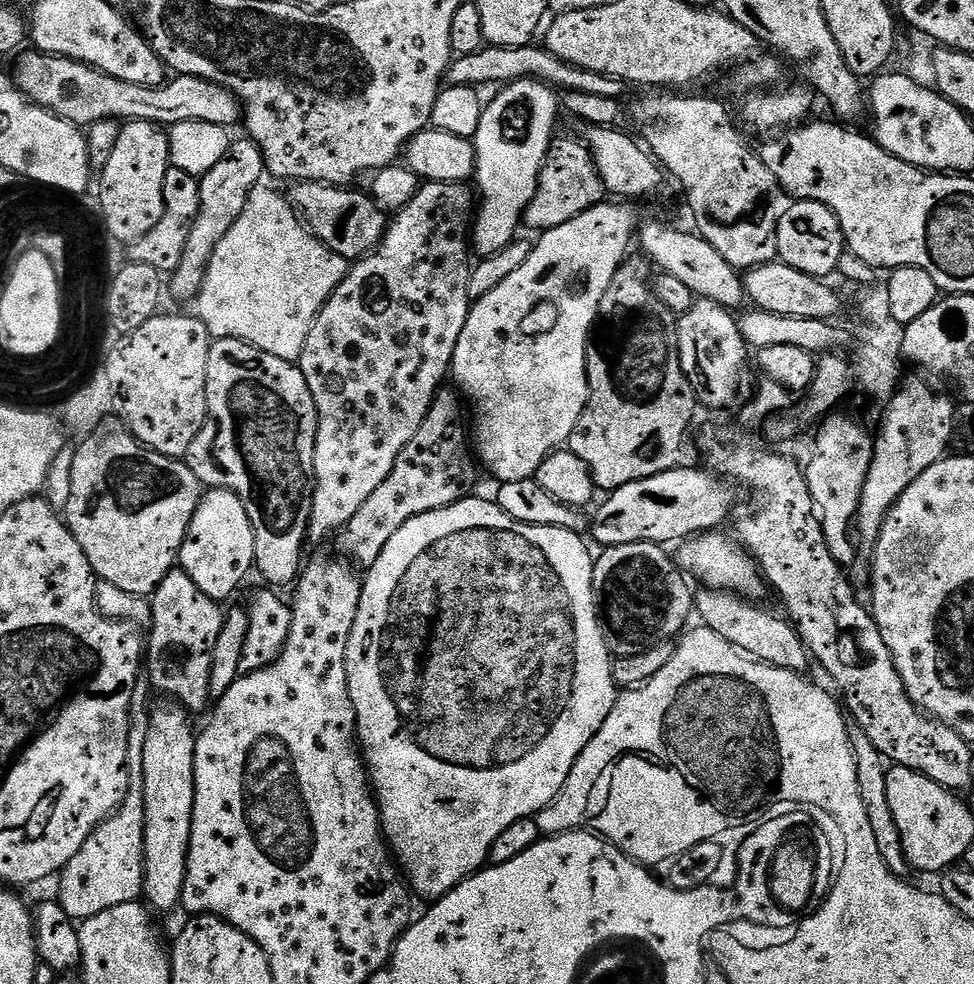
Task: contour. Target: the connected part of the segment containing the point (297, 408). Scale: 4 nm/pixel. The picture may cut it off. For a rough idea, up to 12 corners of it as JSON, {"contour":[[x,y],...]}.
{"contour":[[213,340],[186,457],[291,585],[308,540],[316,403],[302,370]]}

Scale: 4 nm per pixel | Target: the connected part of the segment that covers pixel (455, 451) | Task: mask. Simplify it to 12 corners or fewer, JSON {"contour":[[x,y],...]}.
{"contour":[[436,393],[339,551],[371,566],[410,518],[469,499],[465,405]]}

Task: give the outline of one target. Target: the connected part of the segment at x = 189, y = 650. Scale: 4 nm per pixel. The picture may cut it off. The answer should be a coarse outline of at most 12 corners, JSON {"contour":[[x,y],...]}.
{"contour":[[179,566],[150,603],[146,680],[195,714],[225,609]]}

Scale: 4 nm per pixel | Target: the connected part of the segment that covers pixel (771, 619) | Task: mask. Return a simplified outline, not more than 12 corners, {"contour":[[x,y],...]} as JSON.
{"contour":[[701,587],[703,627],[754,660],[807,673],[792,621],[722,588]]}

